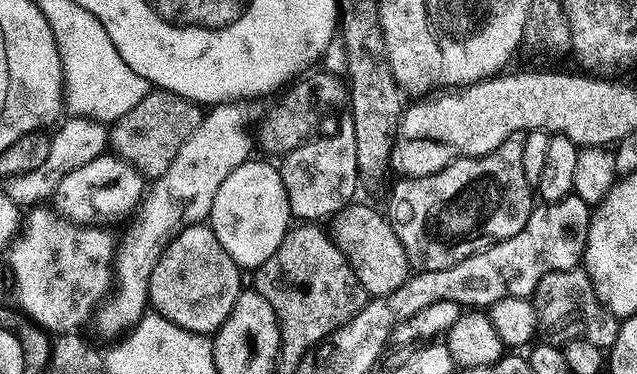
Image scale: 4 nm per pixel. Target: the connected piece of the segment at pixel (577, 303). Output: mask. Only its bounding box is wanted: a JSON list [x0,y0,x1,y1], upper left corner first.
[533,269,620,351]

